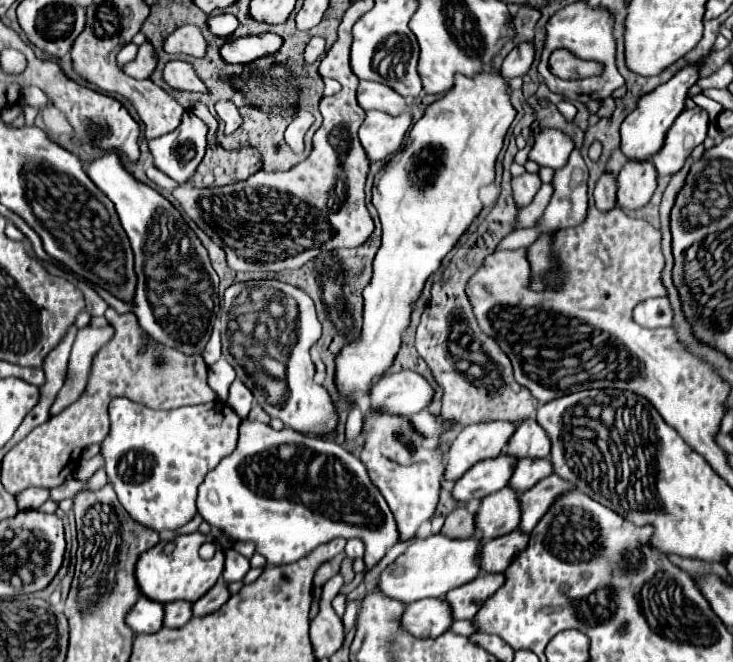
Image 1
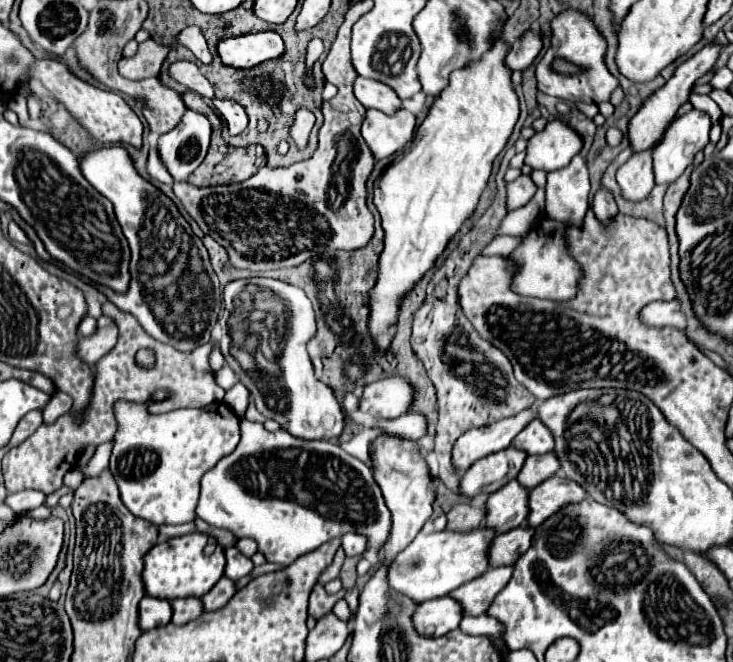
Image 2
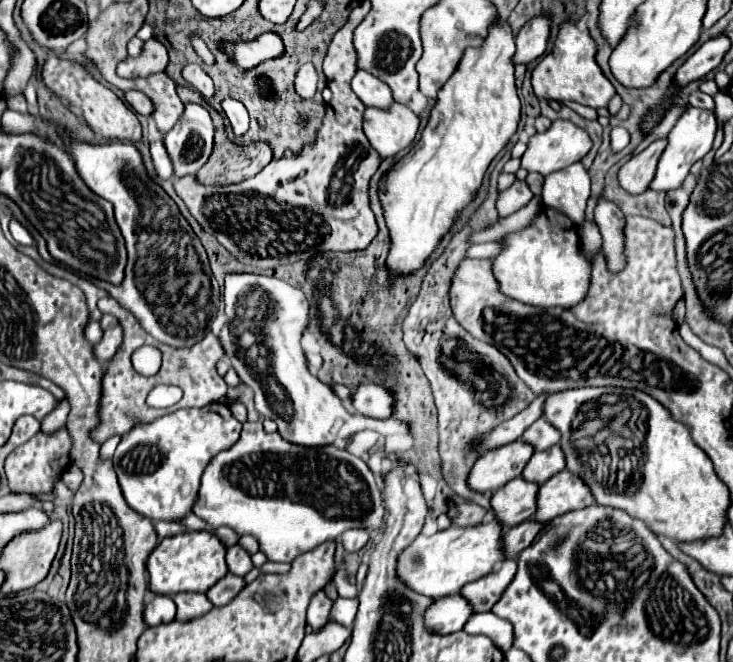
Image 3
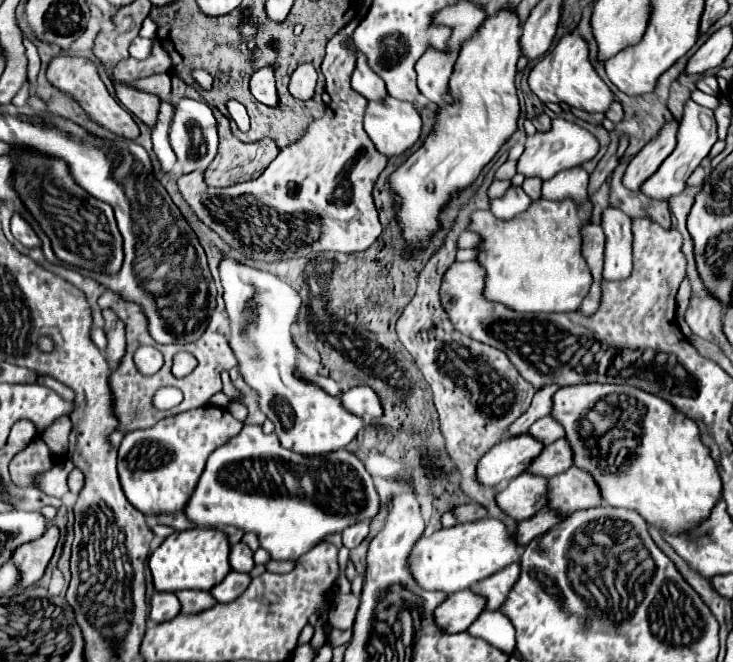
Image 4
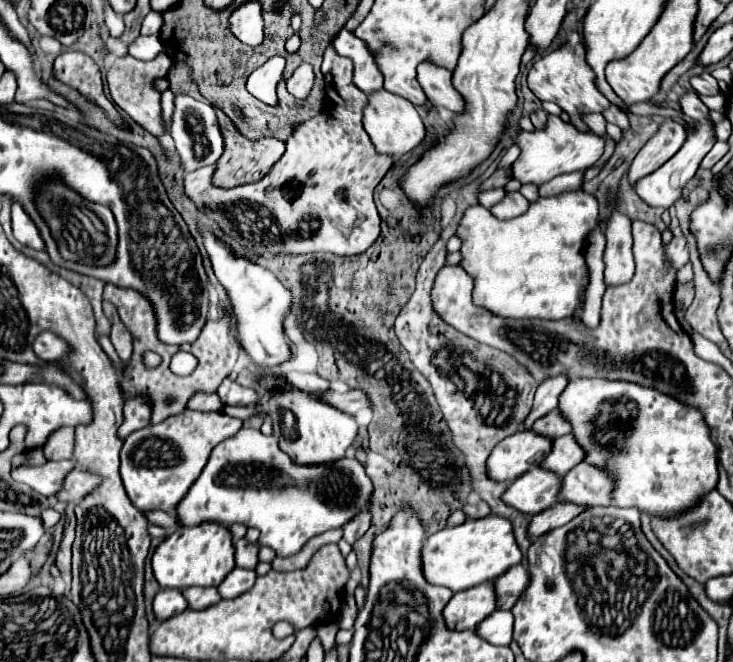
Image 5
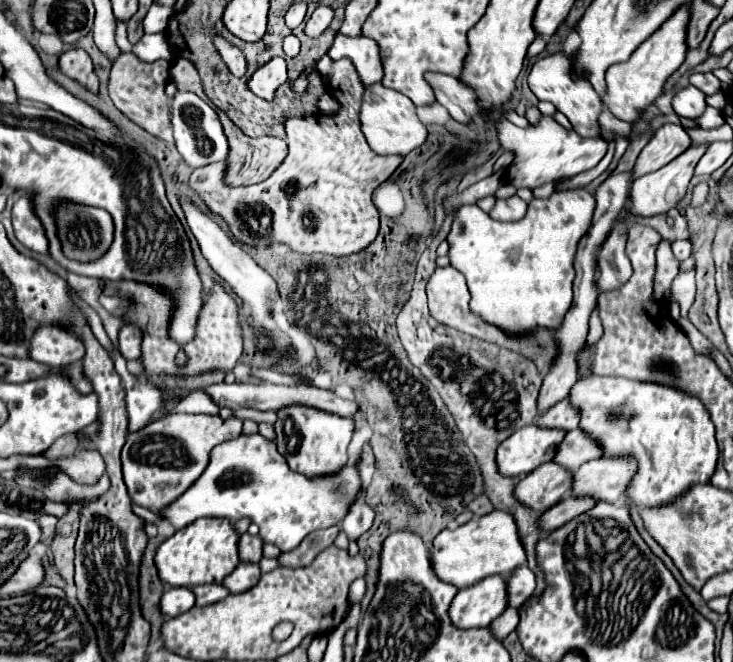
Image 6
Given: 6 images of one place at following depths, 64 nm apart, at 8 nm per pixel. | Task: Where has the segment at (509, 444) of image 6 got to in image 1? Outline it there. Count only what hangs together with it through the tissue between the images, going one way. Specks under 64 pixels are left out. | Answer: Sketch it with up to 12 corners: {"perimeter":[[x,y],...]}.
{"perimeter":[[496,456],[472,466],[452,488],[456,502],[502,490],[516,460]]}

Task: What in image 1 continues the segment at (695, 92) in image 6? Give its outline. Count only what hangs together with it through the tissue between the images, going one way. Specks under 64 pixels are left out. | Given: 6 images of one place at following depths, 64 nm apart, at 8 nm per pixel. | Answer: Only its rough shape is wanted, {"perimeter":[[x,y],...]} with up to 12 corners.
{"perimeter":[[682,110],[652,158],[658,174],[676,174],[704,142],[708,114]]}

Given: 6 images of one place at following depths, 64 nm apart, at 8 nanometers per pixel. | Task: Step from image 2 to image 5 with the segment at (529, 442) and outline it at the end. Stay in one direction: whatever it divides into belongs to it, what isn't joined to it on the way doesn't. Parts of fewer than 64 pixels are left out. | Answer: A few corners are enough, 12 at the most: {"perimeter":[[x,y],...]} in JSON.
{"perimeter":[[544,416],[534,422],[532,430],[556,440],[570,432],[562,416]]}

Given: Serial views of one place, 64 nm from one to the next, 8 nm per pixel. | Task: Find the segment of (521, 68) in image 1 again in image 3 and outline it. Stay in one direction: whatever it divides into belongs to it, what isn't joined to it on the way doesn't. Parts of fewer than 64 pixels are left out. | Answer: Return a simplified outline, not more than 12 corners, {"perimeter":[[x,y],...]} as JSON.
{"perimeter":[[538,16],[516,36],[512,62],[530,64],[548,44],[550,20]]}

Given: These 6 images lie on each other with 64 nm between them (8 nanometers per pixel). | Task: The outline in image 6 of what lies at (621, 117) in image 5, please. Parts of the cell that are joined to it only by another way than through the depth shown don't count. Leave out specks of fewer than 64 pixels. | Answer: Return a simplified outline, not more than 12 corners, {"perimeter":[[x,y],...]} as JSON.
{"perimeter":[[610,110],[600,114],[600,126],[608,140],[612,132],[628,136],[630,122],[616,118]]}

